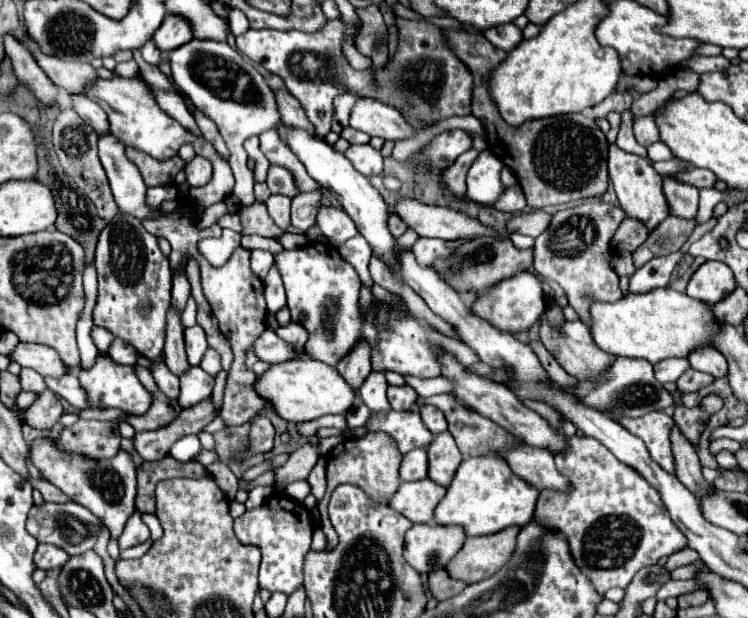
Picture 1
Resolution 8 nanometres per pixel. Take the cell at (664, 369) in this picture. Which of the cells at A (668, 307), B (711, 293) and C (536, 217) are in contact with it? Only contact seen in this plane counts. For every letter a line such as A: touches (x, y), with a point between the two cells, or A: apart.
A: touches (668, 358)
B: apart
C: apart

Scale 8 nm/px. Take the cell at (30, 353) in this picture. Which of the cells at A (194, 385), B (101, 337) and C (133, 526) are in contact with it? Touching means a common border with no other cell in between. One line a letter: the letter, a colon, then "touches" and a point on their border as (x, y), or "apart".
A: apart
B: apart
C: apart

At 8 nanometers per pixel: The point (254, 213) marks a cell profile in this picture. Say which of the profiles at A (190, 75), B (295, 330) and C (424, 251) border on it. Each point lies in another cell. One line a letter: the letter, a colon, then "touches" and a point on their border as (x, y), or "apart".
A: touches (249, 204)
B: apart
C: apart

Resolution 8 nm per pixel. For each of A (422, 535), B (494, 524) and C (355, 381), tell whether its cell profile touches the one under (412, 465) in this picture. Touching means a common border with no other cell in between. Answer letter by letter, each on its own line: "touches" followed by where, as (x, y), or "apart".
A: apart
B: apart
C: apart

